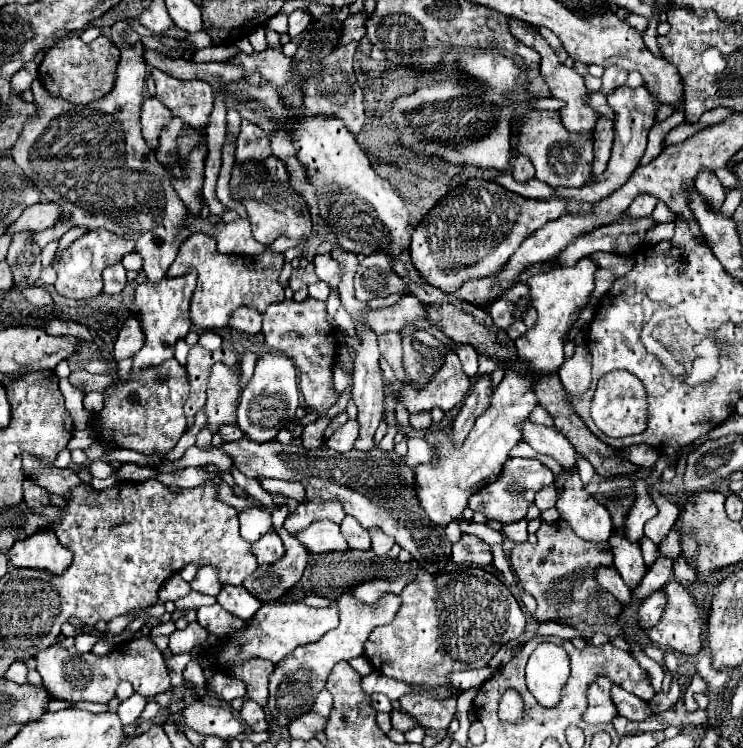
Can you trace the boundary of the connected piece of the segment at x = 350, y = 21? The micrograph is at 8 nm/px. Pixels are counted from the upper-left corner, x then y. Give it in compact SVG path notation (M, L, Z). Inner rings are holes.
M359 12L355 16L349 16L345 22L343 22L343 36L341 36L341 42L339 46L345 46L353 40L361 40L365 36L365 14Z

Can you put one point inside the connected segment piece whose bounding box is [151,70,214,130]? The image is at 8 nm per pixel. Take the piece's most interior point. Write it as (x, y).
(191, 101)

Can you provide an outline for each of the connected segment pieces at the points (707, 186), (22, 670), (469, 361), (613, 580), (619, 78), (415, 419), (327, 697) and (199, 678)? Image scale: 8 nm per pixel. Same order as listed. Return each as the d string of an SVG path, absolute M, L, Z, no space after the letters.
M701 172L697 176L697 180L695 180L695 188L697 188L699 196L705 200L705 204L713 212L719 212L719 208L721 208L721 204L725 200L725 188L717 180L717 176L713 172Z
M15 660L15 662L11 664L11 668L7 670L5 676L7 676L9 680L17 682L17 684L23 684L23 682L27 682L27 666L25 666L21 660Z
M457 344L455 350L457 350L457 356L463 364L465 374L475 376L477 374L477 350L471 344Z
M597 568L595 576L597 576L597 584L603 590L609 590L613 596L617 596L617 600L621 600L623 604L631 600L631 592L623 590L623 580L615 568Z
M609 66L605 68L605 74L603 74L603 86L601 86L601 92L603 94L611 94L613 90L621 88L627 80L627 72L623 68L617 68L617 66Z
M419 413L409 417L411 426L416 430L428 430L431 425L431 416L429 413Z
M323 689L314 701L312 710L323 717L328 717L333 707L333 697L329 691Z
M191 660L183 672L183 678L193 682L193 684L205 684L205 678L203 678L203 668L197 660Z

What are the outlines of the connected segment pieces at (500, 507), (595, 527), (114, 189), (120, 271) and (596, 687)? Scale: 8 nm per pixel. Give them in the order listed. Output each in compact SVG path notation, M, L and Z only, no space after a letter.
M509 458L501 470L501 474L497 476L497 480L493 484L483 486L479 492L475 492L469 498L469 508L473 512L481 512L491 520L499 520L503 524L507 522L519 522L525 518L527 508L533 504L535 492L541 490L543 486L553 484L553 472L541 464L535 458Z
M567 468L569 478L565 480L565 492L557 500L559 518L569 522L573 532L589 542L607 542L613 526L605 506L597 504L589 492L583 492L583 482L577 468Z
M117 22L111 26L109 38L121 50L113 92L91 104L69 104L67 100L49 96L43 84L35 80L31 90L37 112L29 122L25 122L17 144L11 148L11 156L15 164L23 168L23 174L39 186L47 200L61 204L61 220L73 218L75 226L85 226L87 230L105 228L135 240L135 251L143 258L148 282L159 282L165 276L181 244L197 232L215 236L217 249L222 254L245 256L267 248L284 253L291 247L303 246L307 242L305 238L295 240L285 236L267 246L259 244L251 236L251 224L247 218L237 218L226 224L211 224L209 220L197 216L193 224L185 224L189 212L177 196L169 172L155 158L155 152L141 136L139 116L147 76L145 46L141 36L129 22Z
M119 262L119 264L109 266L109 268L103 272L103 282L105 282L105 288L103 288L105 294L119 294L119 292L125 288L125 284L127 284L123 264Z
M601 678L591 684L589 688L589 708L583 714L587 724L609 724L617 716L617 708L611 700L611 686L609 678Z

